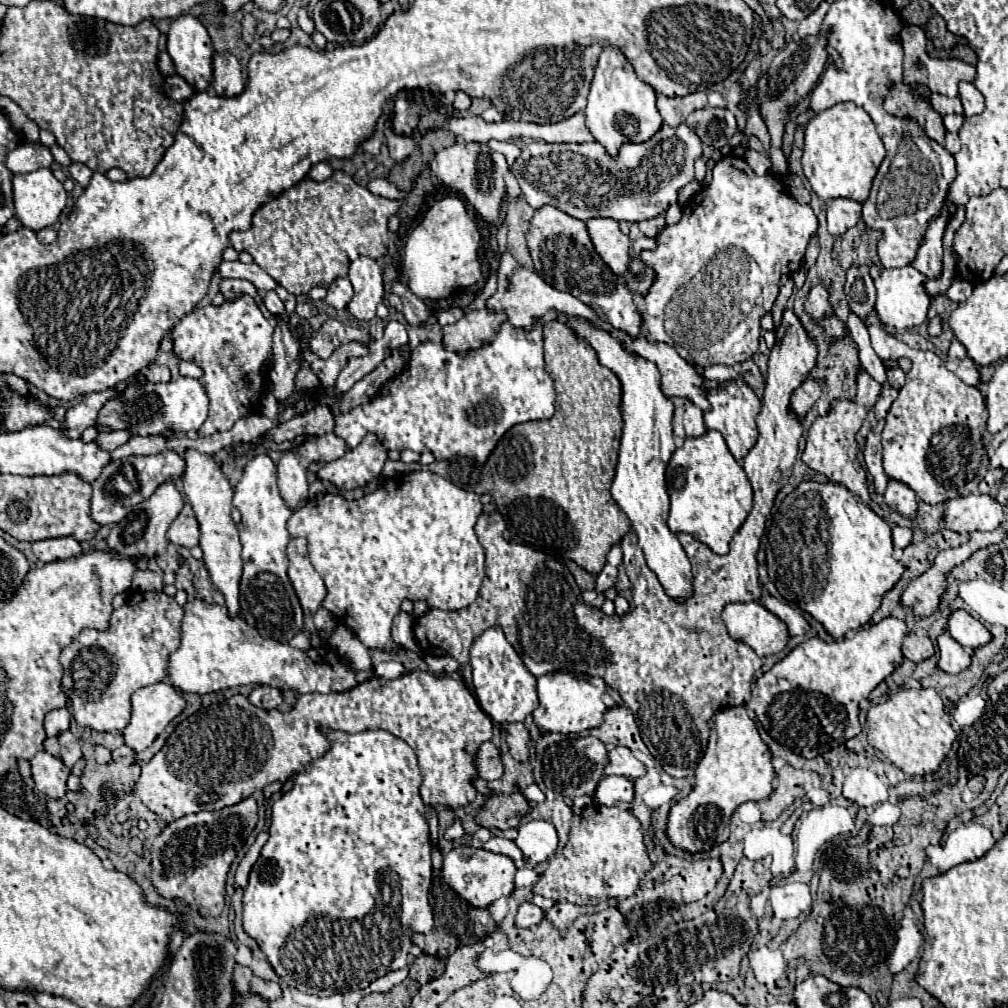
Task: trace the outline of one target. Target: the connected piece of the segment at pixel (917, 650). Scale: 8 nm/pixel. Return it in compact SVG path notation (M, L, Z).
M910 632L904 638L902 654L912 662L920 662L920 660L926 660L926 658L930 658L934 654L934 646L932 646L928 636L918 636L918 634Z

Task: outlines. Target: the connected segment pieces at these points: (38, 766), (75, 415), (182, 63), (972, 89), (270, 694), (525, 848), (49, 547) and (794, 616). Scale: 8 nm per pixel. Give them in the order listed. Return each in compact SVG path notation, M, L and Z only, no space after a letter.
M40 750L30 760L30 766L32 766L32 778L36 782L38 792L50 798L62 798L66 794L66 778L70 774L70 768L58 756Z
M114 388L104 392L92 392L86 394L76 406L72 406L66 412L66 436L80 438L88 426L94 426L94 418L98 418L98 410L102 410L102 406L110 398L114 398L114 392L116 392Z
M182 14L172 20L168 30L168 54L176 72L190 82L196 92L208 88L212 78L212 42L196 16Z
M962 82L958 86L958 90L960 90L958 96L962 100L966 116L974 116L974 114L980 114L984 110L984 96L976 90L976 86L972 82Z
M256 686L248 698L254 706L264 708L264 710L272 710L282 704L282 692L270 686Z
M530 820L518 826L518 836L514 842L522 850L524 860L530 864L540 864L554 854L558 846L558 834L552 822Z
M66 536L66 538L48 538L48 540L40 540L32 544L34 556L40 562L54 562L54 560L64 560L64 558L74 558L82 552L80 544Z
M762 596L758 602L760 602L762 606L766 606L766 610L770 610L772 614L776 614L776 616L788 626L790 636L806 634L806 632L810 630L808 622L804 620L804 616L802 616L802 612L800 612L798 608L792 608L792 606L788 606L788 604L782 604L782 602L778 602L776 598L772 598L772 596Z

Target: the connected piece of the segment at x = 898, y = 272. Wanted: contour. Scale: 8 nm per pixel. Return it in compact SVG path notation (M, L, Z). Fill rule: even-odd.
M904 266L904 268L890 268L890 270L882 270L880 278L874 280L876 284L876 312L880 316L880 320L896 330L906 330L906 328L914 328L920 326L926 320L928 308L932 298L928 296L924 284L926 284L926 276L920 274L918 270L914 270L912 266Z

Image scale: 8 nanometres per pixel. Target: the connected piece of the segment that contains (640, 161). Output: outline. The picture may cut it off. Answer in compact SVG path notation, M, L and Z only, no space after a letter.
M664 124L646 142L640 142L640 144L626 142L616 156L606 154L604 146L598 142L584 142L584 144L532 142L522 150L520 158L512 166L512 172L522 188L526 202L532 208L542 208L544 204L550 204L584 222L590 218L642 222L664 214L672 204L676 204L678 190L684 188L690 180L694 180L694 160L700 154L702 154L702 142L686 124L680 124L676 128Z

